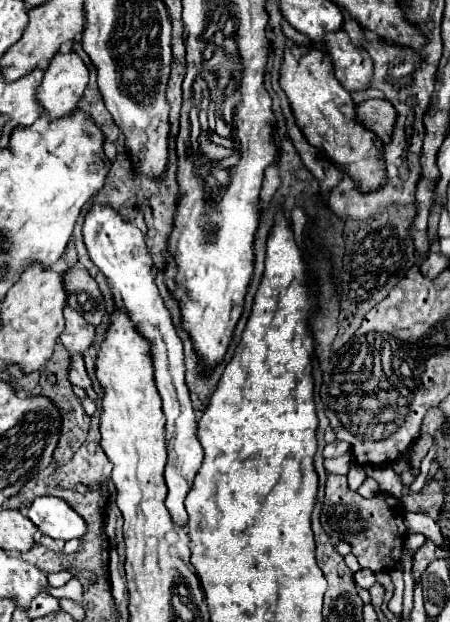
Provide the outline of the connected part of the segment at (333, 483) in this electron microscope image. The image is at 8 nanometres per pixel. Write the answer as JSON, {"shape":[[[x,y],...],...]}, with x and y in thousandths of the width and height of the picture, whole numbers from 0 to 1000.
{"shape":[[[727,765],[722,778],[722,807],[713,820],[713,842],[731,862],[767,868],[780,875],[780,887],[793,894],[802,913],[820,913],[829,920],[869,916],[887,904],[887,891],[896,881],[896,862],[904,849],[896,842],[896,814],[882,801],[864,794],[838,794],[816,804],[802,794],[776,788],[771,765]]]}

